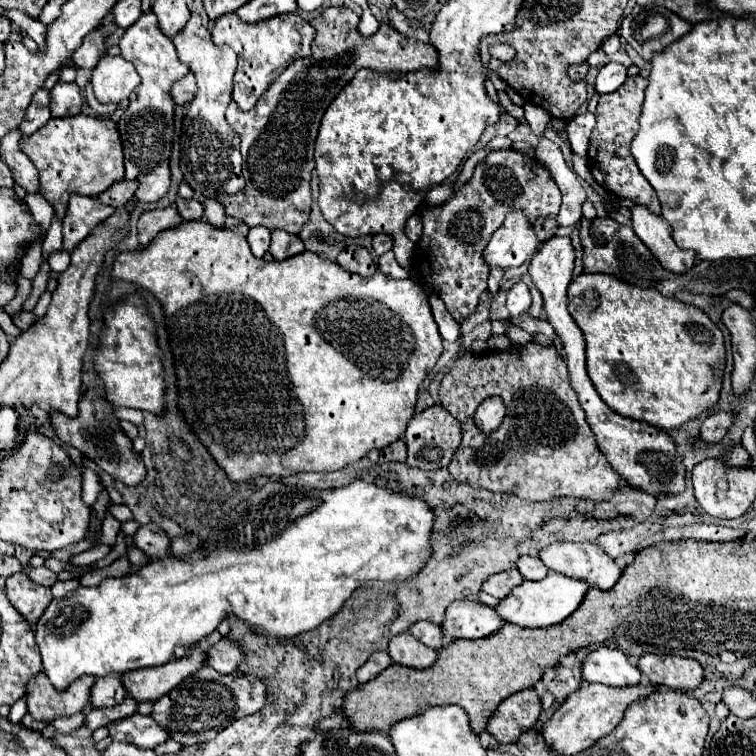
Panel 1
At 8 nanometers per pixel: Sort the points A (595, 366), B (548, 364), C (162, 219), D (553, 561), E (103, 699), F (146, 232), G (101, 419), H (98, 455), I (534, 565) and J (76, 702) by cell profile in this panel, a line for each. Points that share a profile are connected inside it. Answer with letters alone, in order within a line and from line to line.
A
B
C F
D
E
G H
I
J

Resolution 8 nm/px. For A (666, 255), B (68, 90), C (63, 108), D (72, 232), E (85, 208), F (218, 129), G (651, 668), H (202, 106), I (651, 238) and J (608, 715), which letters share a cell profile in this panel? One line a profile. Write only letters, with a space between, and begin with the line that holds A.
A I
B C
D E
F H
G
J

